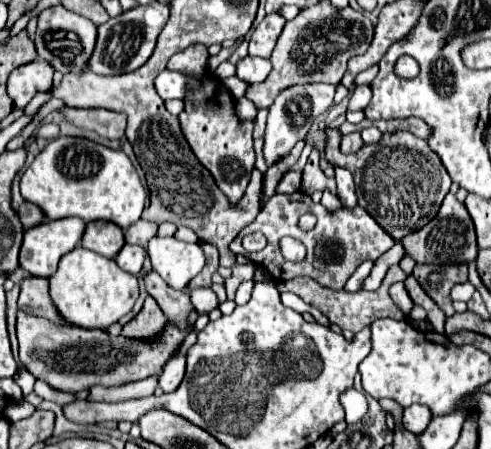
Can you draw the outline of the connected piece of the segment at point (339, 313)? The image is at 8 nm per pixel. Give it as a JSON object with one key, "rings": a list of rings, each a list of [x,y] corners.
{"rings":[[[393,265],[388,269],[382,285],[376,289],[376,291],[356,291],[356,293],[348,293],[348,291],[332,291],[332,289],[326,289],[326,287],[320,287],[314,279],[308,279],[308,277],[296,277],[296,279],[290,279],[290,281],[280,281],[278,283],[278,291],[290,291],[290,293],[296,293],[300,299],[304,299],[308,305],[314,305],[318,307],[334,325],[338,325],[342,331],[352,331],[352,333],[358,333],[362,331],[364,327],[368,327],[374,319],[378,317],[392,317],[392,319],[404,319],[404,313],[394,305],[394,301],[390,299],[390,293],[388,293],[388,287],[392,283],[404,281],[407,275],[402,271],[399,265]]]}

